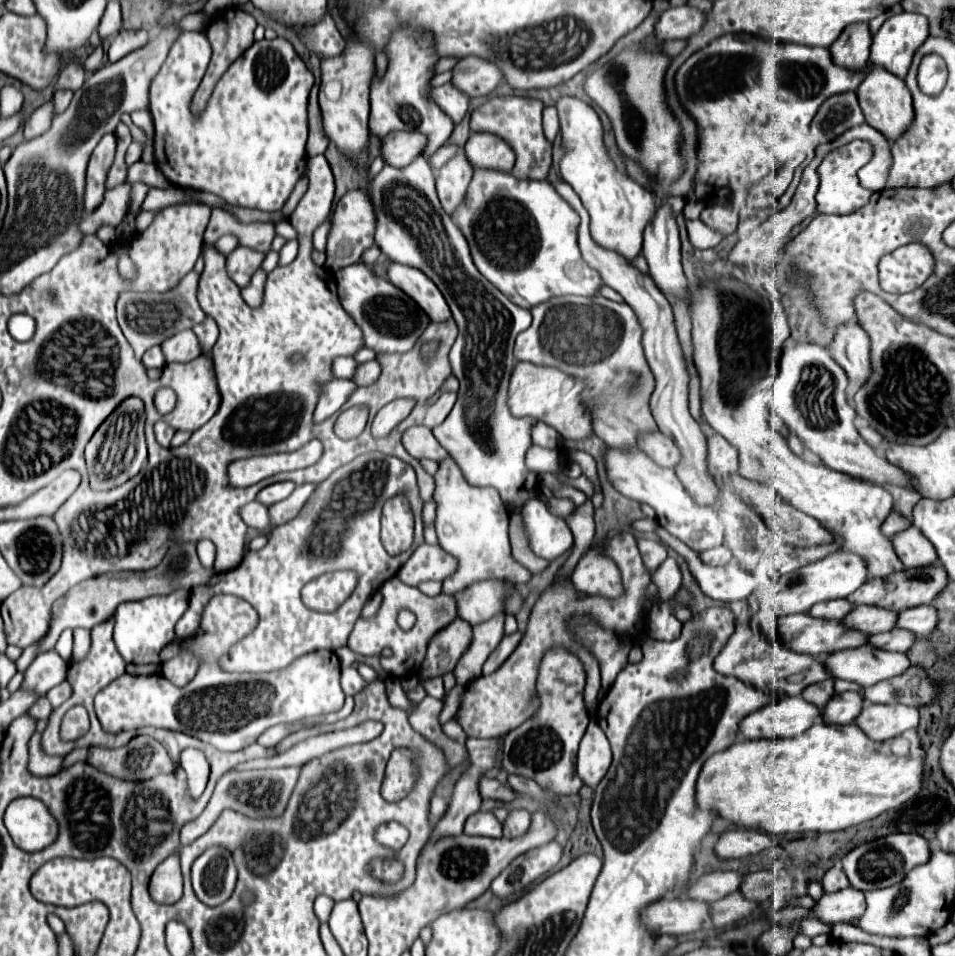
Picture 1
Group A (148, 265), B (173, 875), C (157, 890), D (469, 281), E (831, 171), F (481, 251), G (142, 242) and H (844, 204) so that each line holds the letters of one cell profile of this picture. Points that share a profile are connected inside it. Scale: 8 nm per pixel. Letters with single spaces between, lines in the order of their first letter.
A G
B C
D
E H
F

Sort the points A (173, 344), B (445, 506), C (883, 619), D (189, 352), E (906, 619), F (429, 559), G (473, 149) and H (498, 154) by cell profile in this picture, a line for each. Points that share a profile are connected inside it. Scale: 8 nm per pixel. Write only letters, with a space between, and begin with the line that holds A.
A D
B
C
E
F
G H

